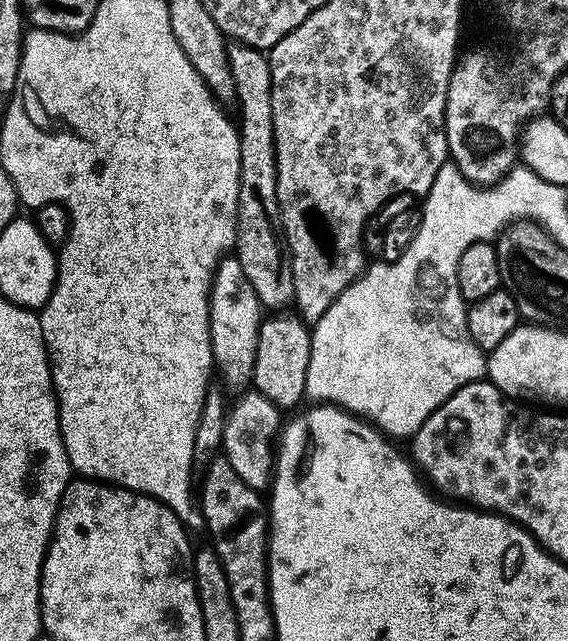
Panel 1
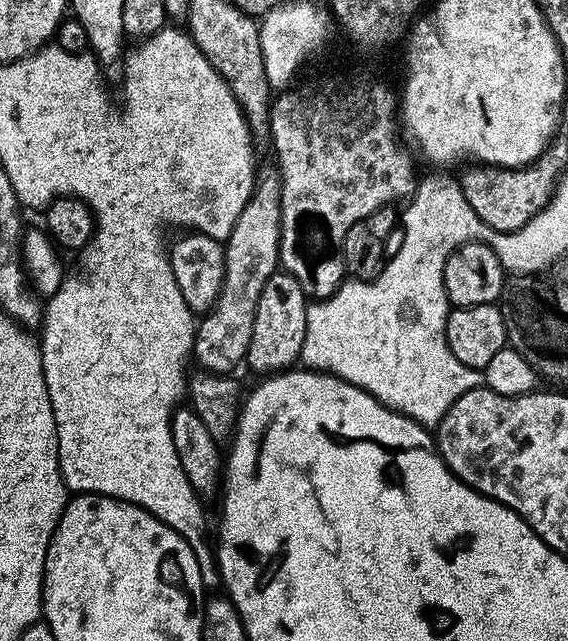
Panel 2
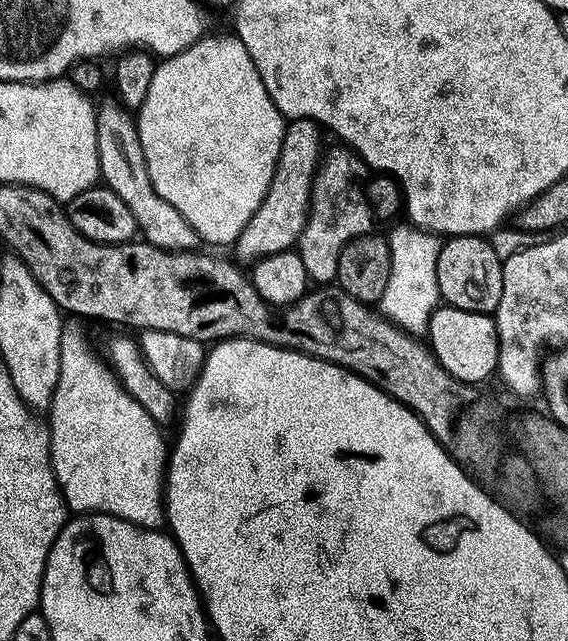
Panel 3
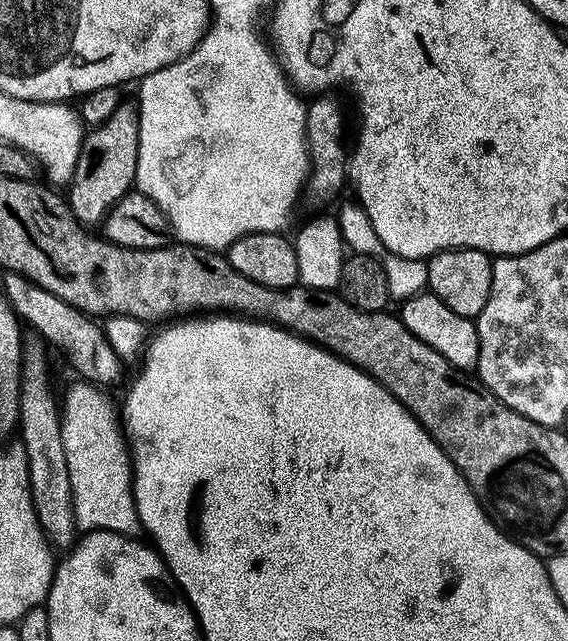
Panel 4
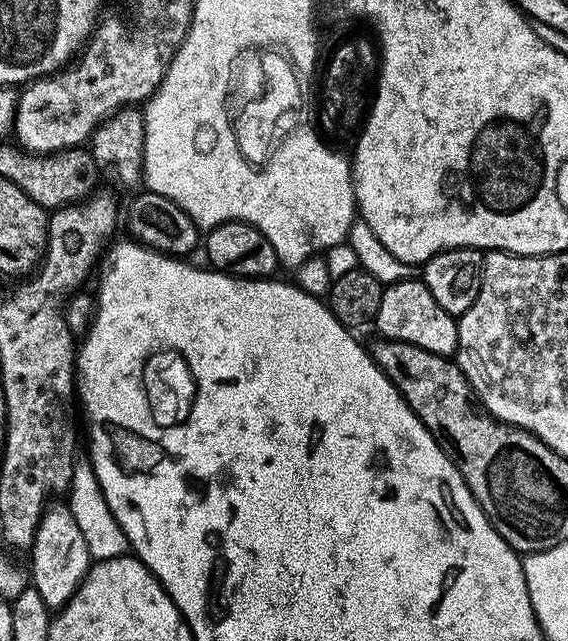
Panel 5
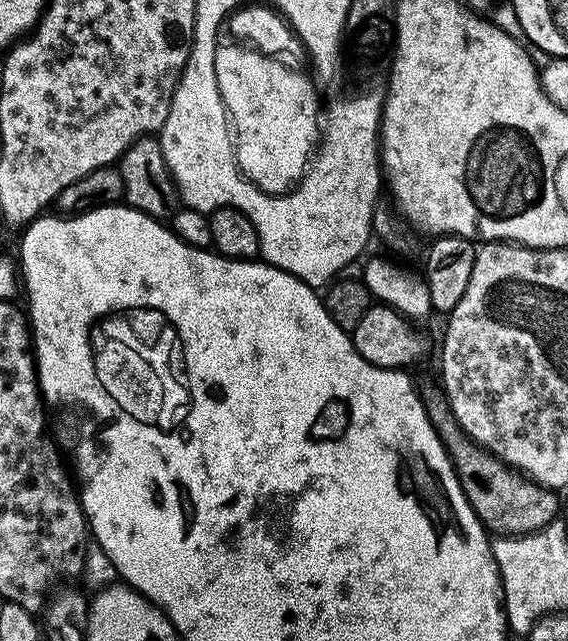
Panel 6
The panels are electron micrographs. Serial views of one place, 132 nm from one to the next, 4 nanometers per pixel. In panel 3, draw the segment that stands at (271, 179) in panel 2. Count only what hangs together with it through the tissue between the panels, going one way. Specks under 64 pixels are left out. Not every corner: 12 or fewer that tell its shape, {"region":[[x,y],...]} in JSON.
{"region":[[285,125],[266,198],[233,245],[239,263],[289,251],[308,216],[321,127]]}

